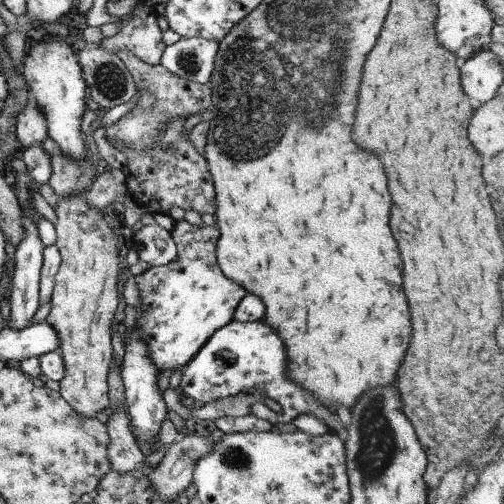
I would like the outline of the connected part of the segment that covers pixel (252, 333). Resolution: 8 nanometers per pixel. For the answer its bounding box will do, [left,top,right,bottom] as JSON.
[178,319,344,434]

